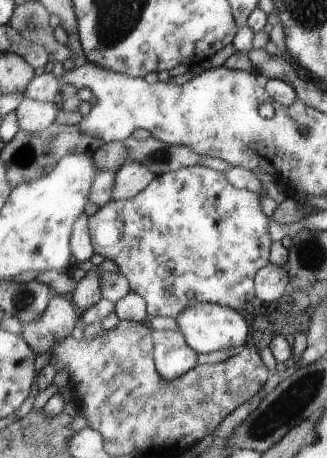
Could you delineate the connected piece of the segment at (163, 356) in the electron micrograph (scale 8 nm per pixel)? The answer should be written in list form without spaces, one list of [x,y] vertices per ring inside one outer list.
[[[153,331],[154,356],[156,359],[156,369],[163,379],[175,380],[189,373],[199,364],[198,353],[185,340],[185,335],[181,331]]]

